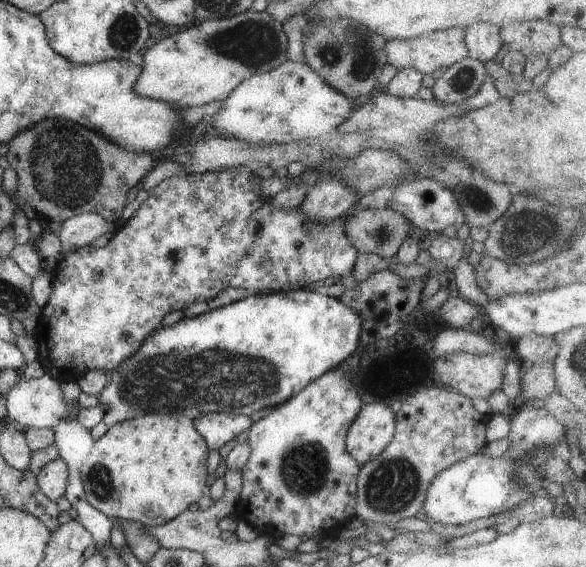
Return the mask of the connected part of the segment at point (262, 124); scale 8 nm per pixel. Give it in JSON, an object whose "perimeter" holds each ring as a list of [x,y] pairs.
{"perimeter":[[[288,60],[270,72],[253,74],[237,84],[236,88],[221,100],[220,111],[210,116],[208,133],[246,142],[289,143],[325,135],[338,128],[342,122],[346,122],[346,118],[354,112],[354,108],[352,98],[346,98],[334,88],[330,88],[306,63]]]}

